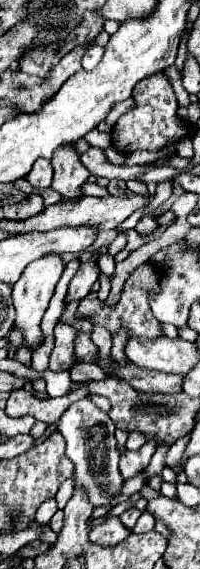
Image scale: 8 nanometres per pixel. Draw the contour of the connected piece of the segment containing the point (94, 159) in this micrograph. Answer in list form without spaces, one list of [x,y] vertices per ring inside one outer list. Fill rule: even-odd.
[[[89,147],[89,151],[85,151],[85,153],[81,155],[81,161],[83,161],[83,165],[89,169],[89,173],[95,175],[95,177],[125,179],[125,181],[137,180],[143,174],[156,168],[153,163],[129,167],[111,165],[111,163],[107,161],[103,149],[97,149],[97,147]]]

